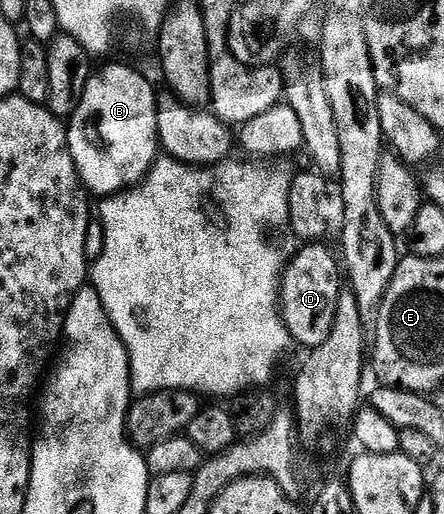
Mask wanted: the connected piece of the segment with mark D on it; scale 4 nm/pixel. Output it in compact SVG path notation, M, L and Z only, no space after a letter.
M309 242L292 259L288 268L283 268L278 283L278 310L284 327L293 340L296 339L304 349L321 347L328 340L332 324L338 315L336 302L342 294L342 271L338 259L328 254L324 245Z

